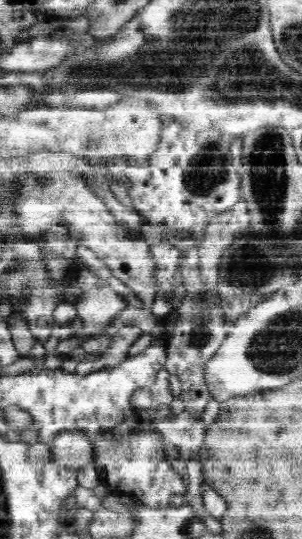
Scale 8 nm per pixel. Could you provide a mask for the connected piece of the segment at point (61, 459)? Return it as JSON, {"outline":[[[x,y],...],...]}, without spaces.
{"outline":[[[64,430],[55,435],[55,438],[50,442],[50,457],[52,462],[59,468],[68,468],[76,474],[78,468],[84,468],[87,464],[93,461],[93,450],[90,446],[90,439],[84,432],[80,430]]]}

